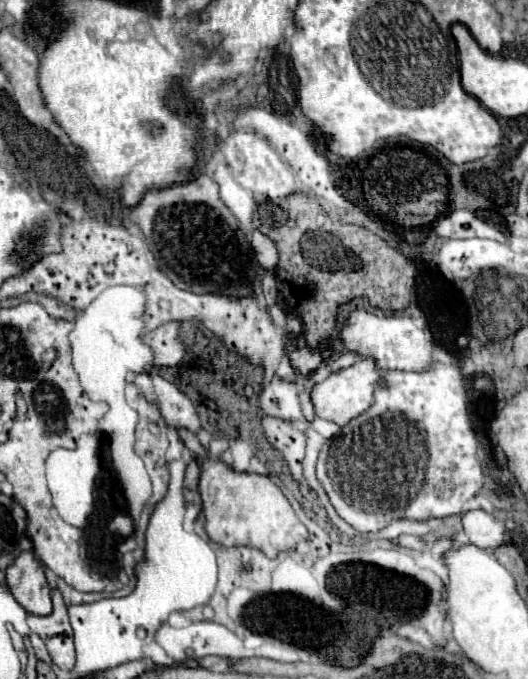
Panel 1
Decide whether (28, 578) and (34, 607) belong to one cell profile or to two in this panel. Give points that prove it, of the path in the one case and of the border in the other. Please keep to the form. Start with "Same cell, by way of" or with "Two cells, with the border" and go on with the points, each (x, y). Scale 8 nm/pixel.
Same cell, by way of (36, 591)

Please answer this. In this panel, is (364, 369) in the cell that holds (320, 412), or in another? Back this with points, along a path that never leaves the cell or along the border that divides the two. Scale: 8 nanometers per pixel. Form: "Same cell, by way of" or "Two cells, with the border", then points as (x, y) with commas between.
Same cell, by way of (346, 392)

